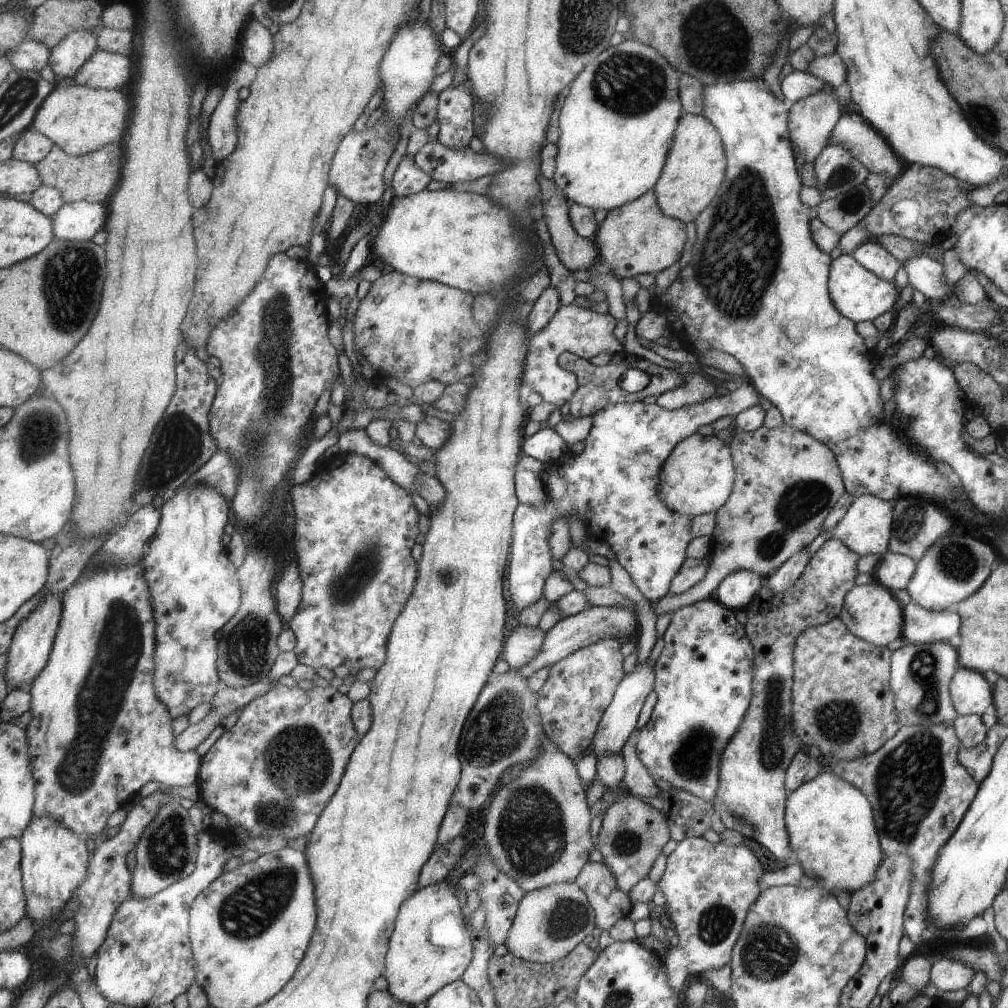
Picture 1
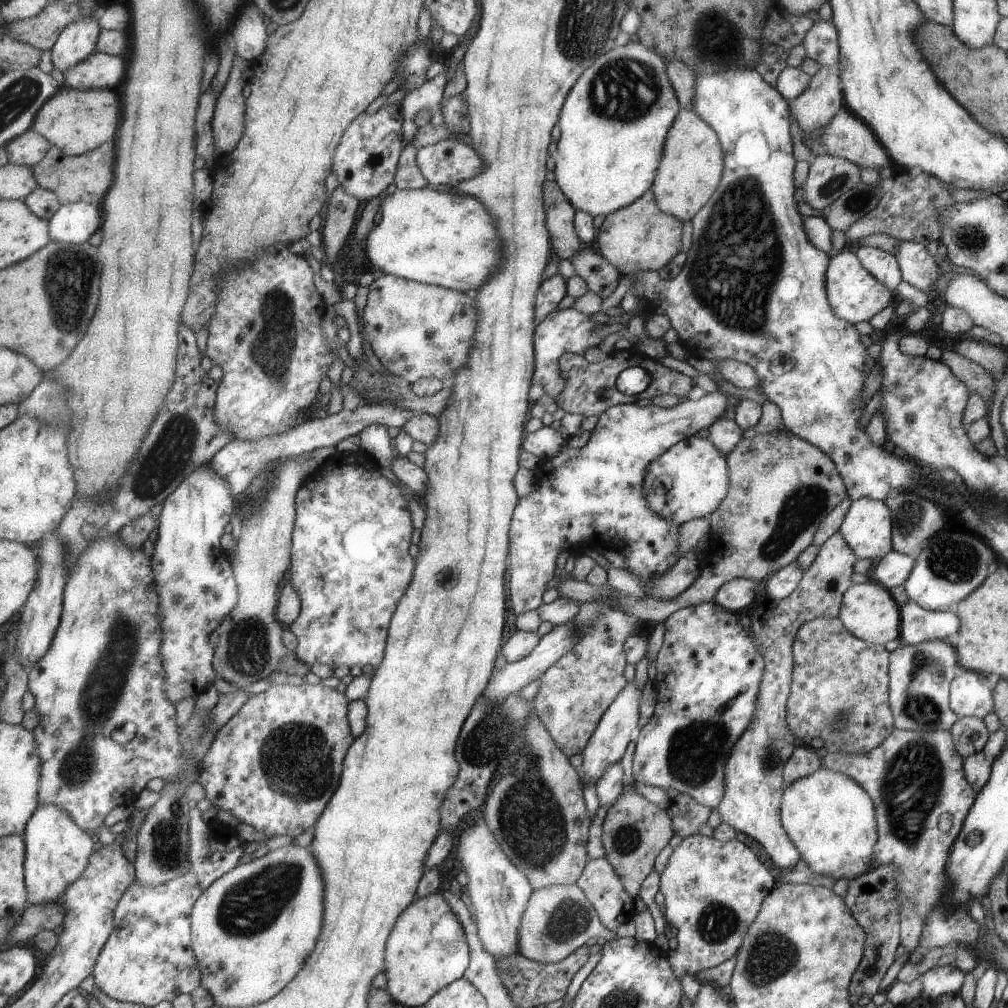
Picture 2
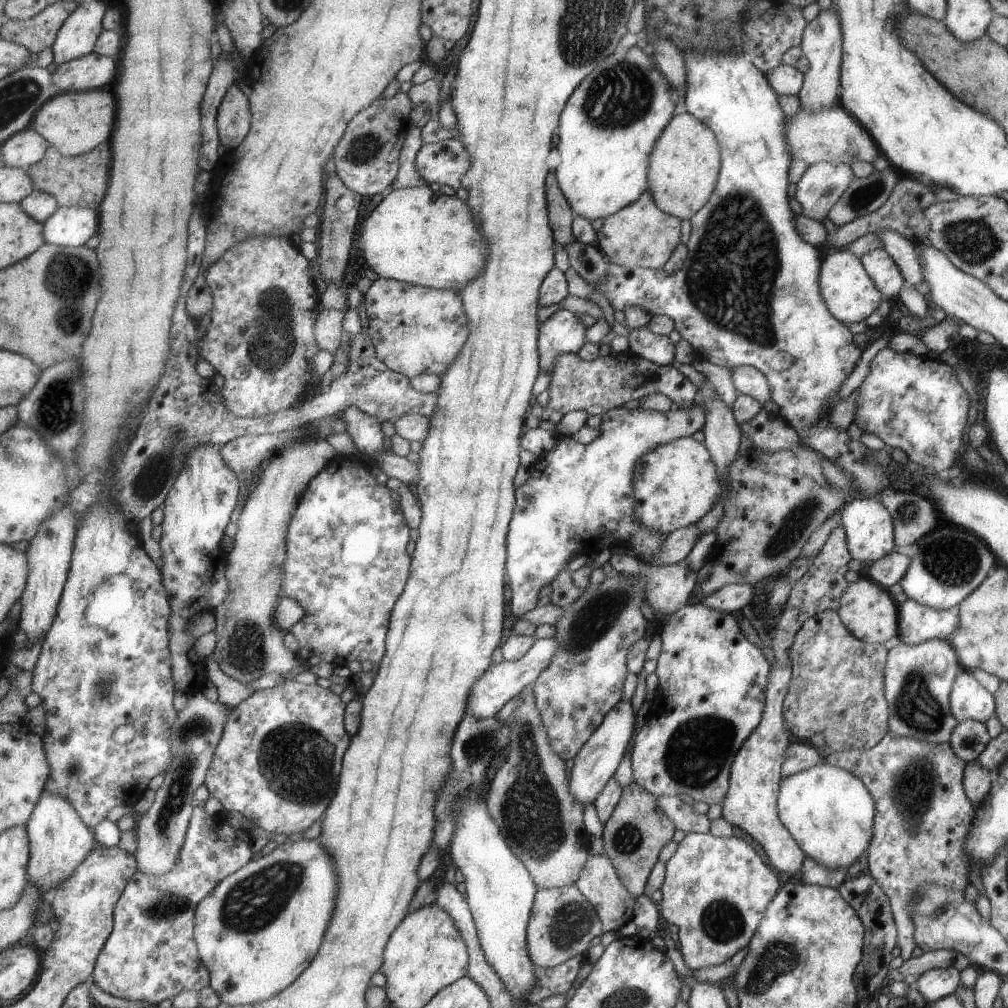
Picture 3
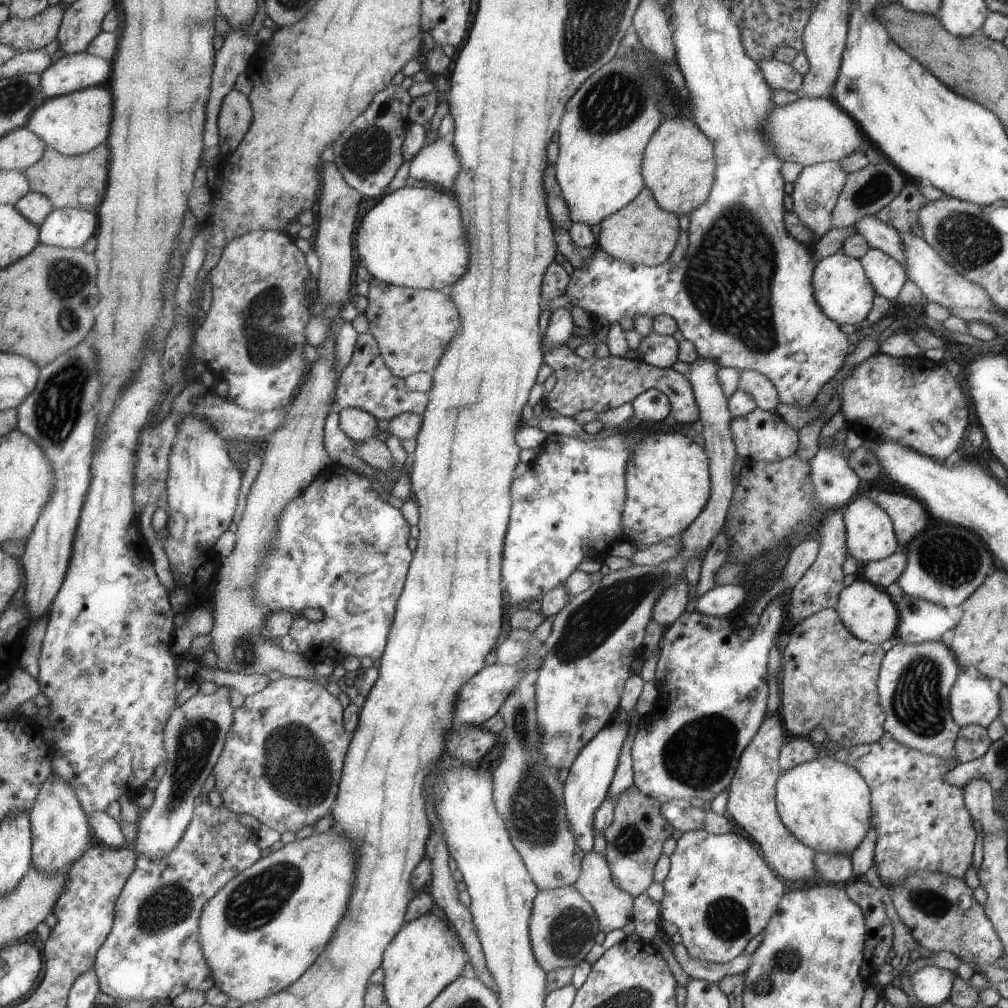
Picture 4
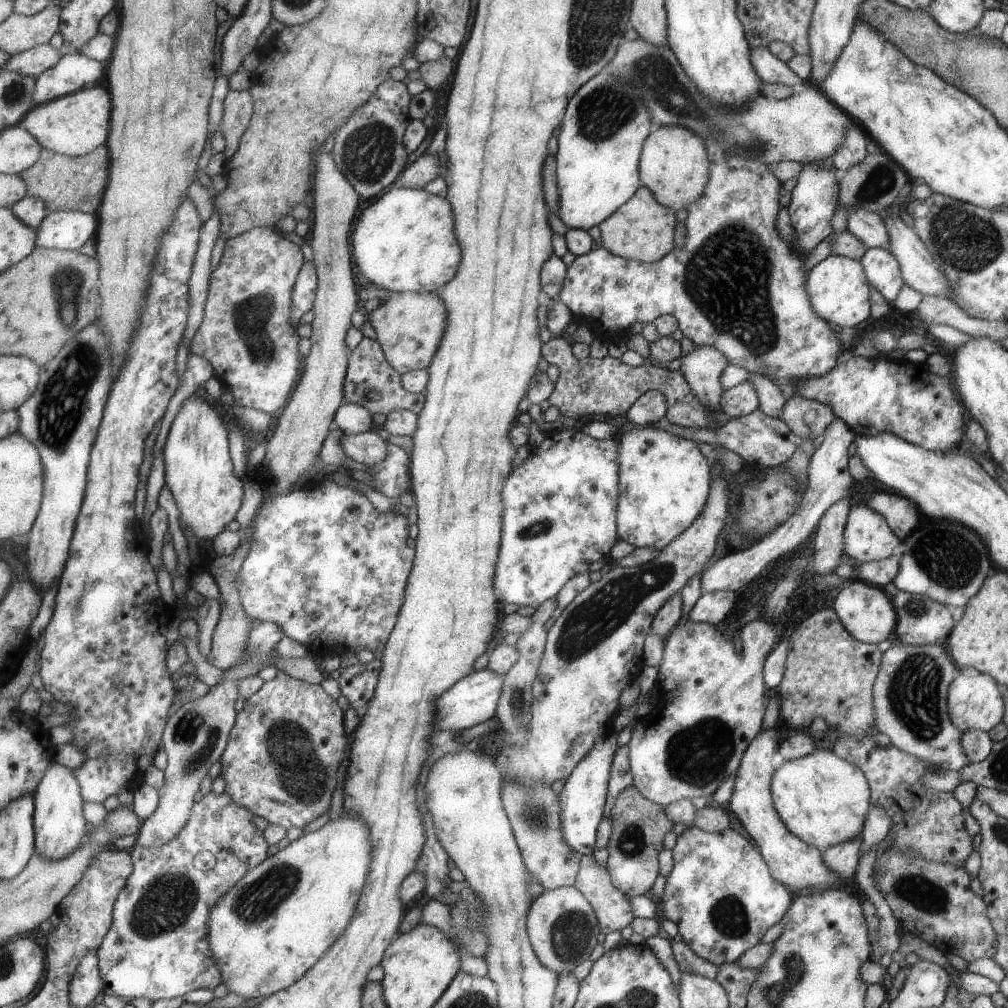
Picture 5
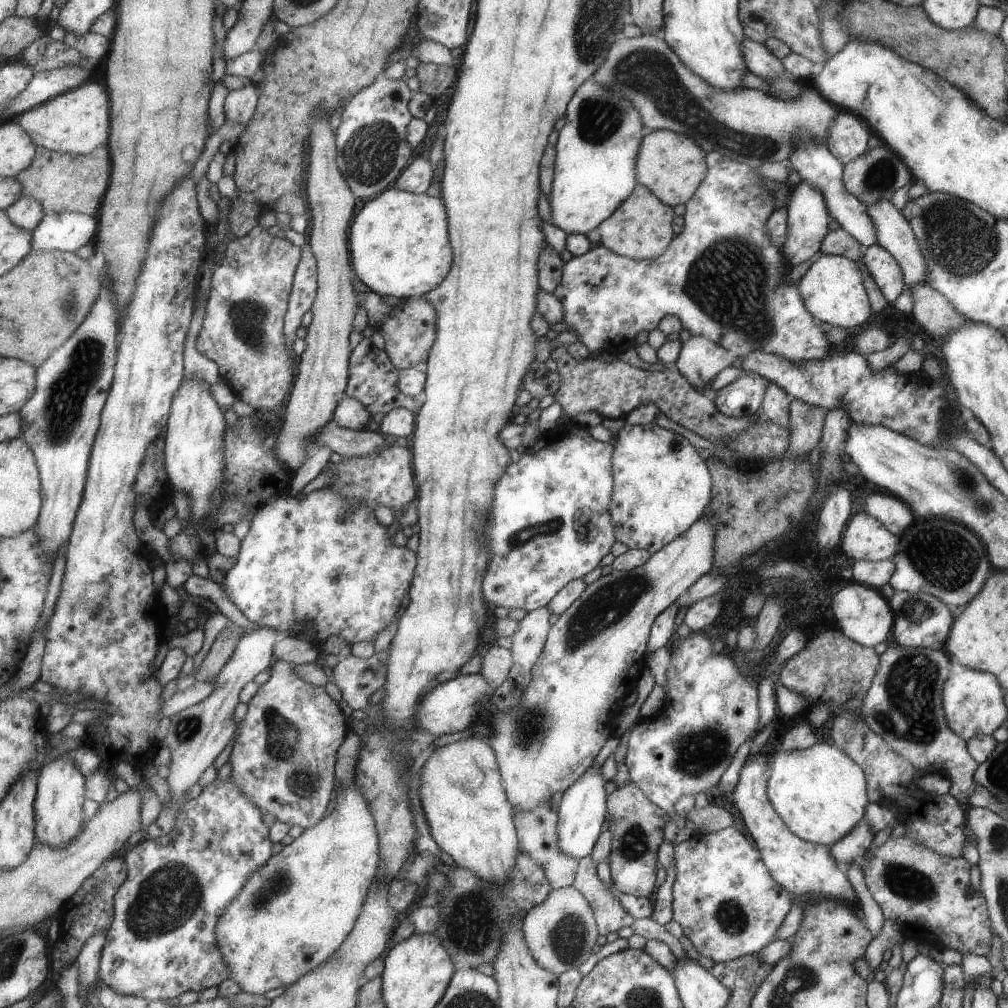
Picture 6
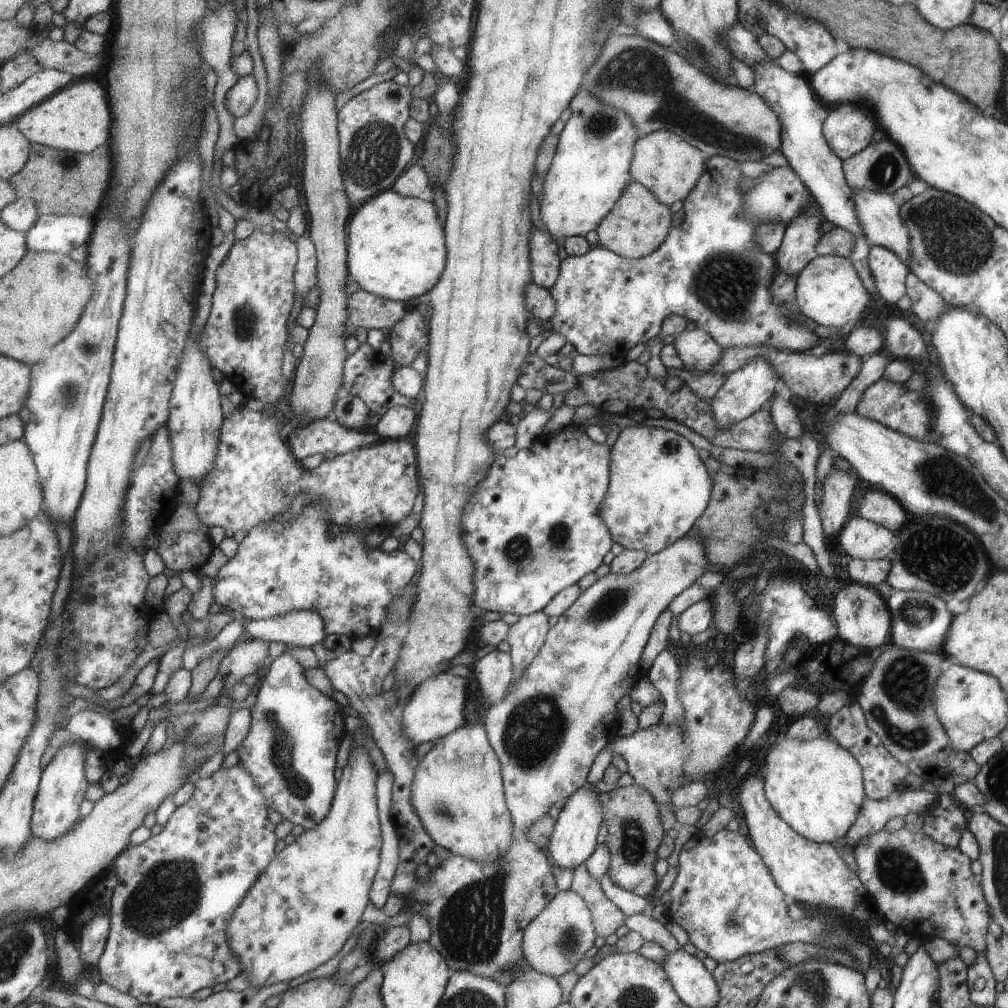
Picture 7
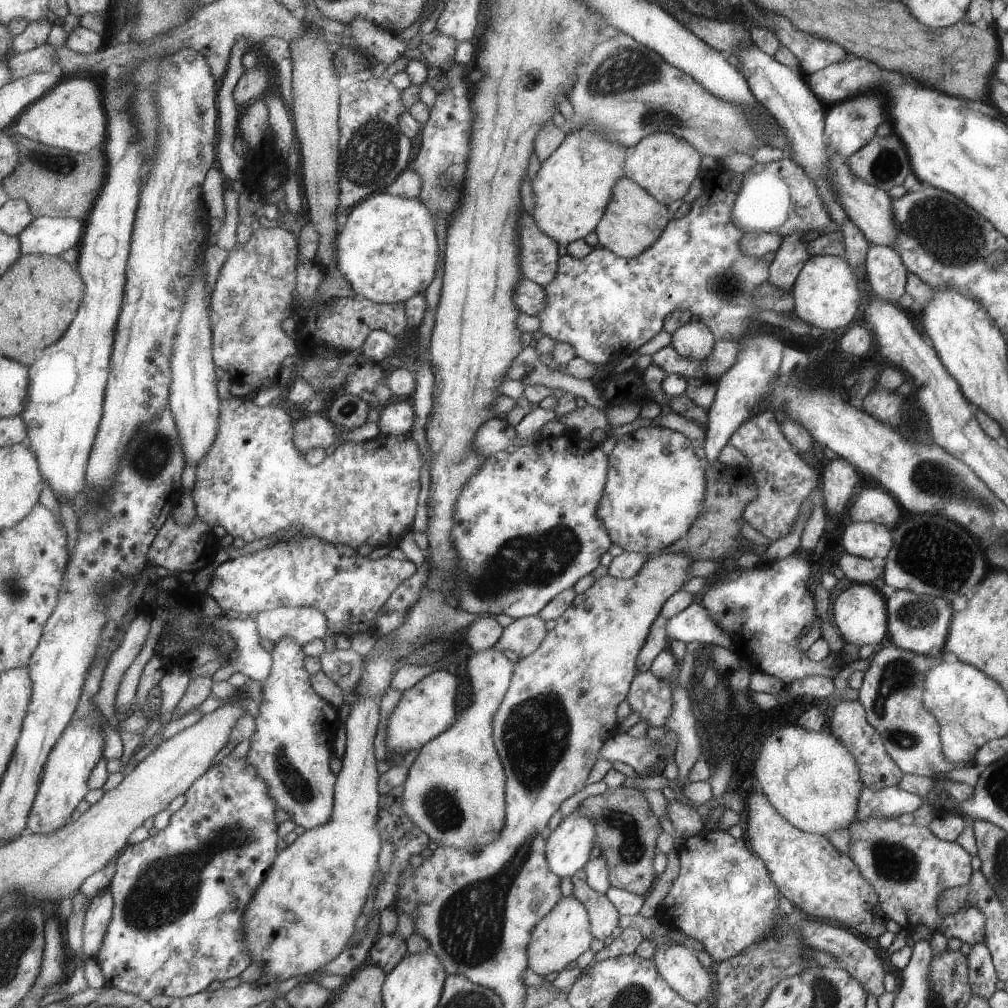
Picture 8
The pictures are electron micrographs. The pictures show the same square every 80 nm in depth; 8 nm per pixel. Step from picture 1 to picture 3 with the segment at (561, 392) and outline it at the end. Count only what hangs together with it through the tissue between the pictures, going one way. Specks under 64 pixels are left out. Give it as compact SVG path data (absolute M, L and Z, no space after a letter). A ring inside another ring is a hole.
M557 310L539 328L540 371L551 376L555 358L563 353L577 353L585 344L586 328L569 310Z

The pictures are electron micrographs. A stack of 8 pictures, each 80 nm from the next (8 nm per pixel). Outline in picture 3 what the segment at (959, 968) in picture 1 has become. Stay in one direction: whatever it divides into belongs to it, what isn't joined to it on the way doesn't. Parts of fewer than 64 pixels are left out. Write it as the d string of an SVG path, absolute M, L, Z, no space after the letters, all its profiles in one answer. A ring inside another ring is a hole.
M936 968L926 970L913 983L926 1004L947 997L959 986L959 971L954 968Z

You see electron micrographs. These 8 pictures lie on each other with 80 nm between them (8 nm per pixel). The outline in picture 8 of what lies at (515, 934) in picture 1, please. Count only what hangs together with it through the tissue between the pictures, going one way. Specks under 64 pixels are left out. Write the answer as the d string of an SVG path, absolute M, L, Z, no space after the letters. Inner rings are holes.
M573 895L562 896L531 930L527 968L542 977L561 972L567 964L571 964L579 954L589 948L591 933L588 911L584 904Z

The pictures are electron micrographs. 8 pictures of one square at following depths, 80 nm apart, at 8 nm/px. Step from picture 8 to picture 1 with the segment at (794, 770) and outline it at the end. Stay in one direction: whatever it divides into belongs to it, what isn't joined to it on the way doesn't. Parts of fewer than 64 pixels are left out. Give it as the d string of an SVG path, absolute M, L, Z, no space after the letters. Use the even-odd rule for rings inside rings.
M820 772L815 778L801 783L793 792L787 794L787 802L785 803L784 808L784 823L788 829L790 848L794 853L793 860L799 862L799 866L801 866L803 872L807 876L813 877L817 881L817 887L823 888L829 892L842 890L851 894L859 889L863 889L864 886L867 886L870 882L873 882L874 874L876 873L877 866L879 866L879 862L881 862L881 856L883 856L884 851L881 850L880 842L877 842L878 832L876 830L871 804L865 794L863 794L856 786L853 786L836 774Z

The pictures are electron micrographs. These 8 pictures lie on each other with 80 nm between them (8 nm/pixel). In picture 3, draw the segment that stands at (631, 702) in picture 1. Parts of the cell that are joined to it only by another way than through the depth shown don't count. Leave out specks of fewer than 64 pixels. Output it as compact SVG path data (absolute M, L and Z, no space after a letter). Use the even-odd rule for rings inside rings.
M621 698L620 702L608 710L599 728L585 741L580 752L574 756L573 767L569 773L568 789L573 798L581 805L591 805L599 796L609 778L616 772L617 765L624 758L630 738L635 728L635 710L629 699Z

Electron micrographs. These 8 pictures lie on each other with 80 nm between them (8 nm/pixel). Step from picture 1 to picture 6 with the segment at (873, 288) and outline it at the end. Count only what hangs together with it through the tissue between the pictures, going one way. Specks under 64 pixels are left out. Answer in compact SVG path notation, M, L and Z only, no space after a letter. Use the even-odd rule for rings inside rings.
M821 255L810 264L810 267L805 271L805 274L798 280L798 291L800 292L806 309L822 322L830 330L839 328L849 328L849 326L859 326L869 318L869 310L871 303L868 301L868 293L863 285L862 272L857 262L845 258L841 255Z

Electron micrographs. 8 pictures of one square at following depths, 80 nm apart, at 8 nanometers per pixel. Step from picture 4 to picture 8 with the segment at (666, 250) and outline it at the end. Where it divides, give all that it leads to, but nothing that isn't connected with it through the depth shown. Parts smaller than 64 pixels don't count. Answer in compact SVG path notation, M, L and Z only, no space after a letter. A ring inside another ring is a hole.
M623 176L617 182L617 186L614 186L613 198L610 199L604 216L600 218L599 224L594 229L598 238L597 246L605 247L621 257L637 257L656 242L670 220L667 206L657 202L629 177Z

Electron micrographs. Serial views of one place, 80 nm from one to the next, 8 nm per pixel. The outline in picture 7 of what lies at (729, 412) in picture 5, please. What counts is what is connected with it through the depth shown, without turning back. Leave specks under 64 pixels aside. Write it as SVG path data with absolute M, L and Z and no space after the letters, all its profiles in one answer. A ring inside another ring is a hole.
M762 358L750 360L743 368L730 372L710 399L712 418L716 419L717 428L726 429L730 424L739 422L764 408L774 392L773 386L777 378L775 368Z

